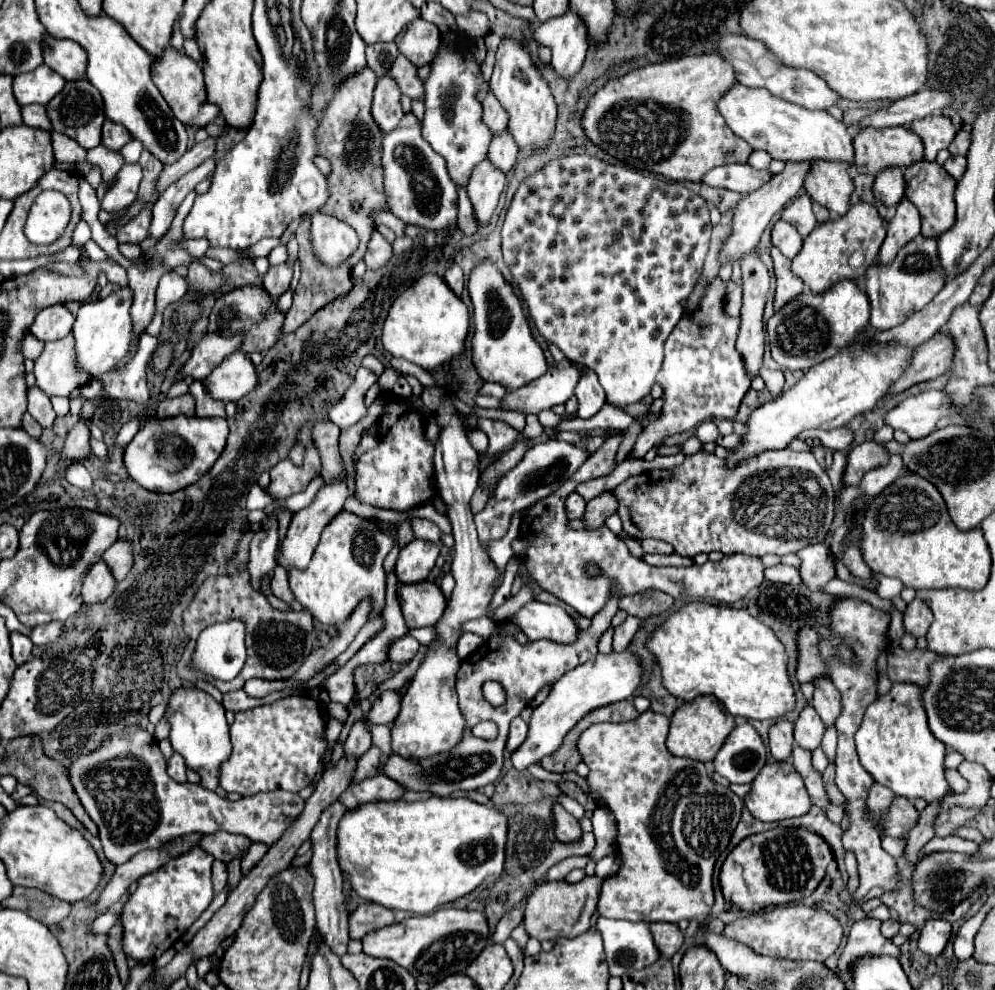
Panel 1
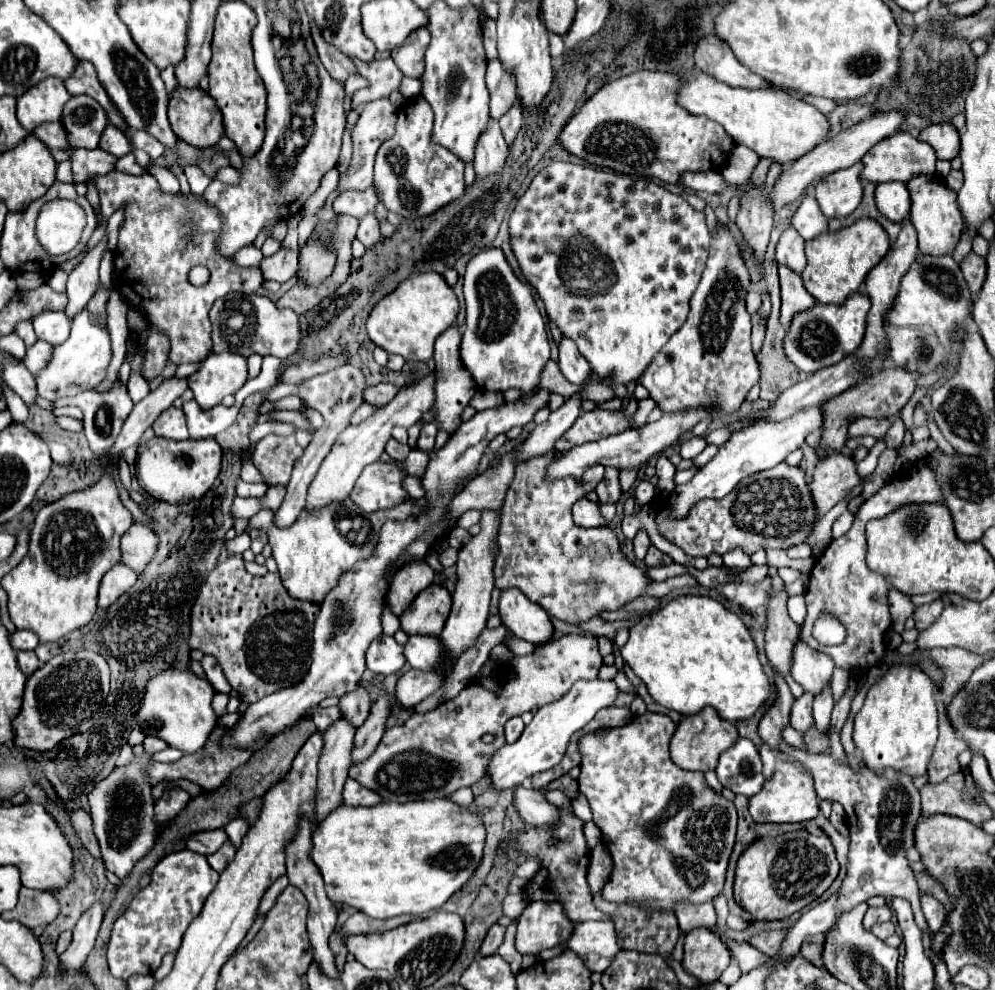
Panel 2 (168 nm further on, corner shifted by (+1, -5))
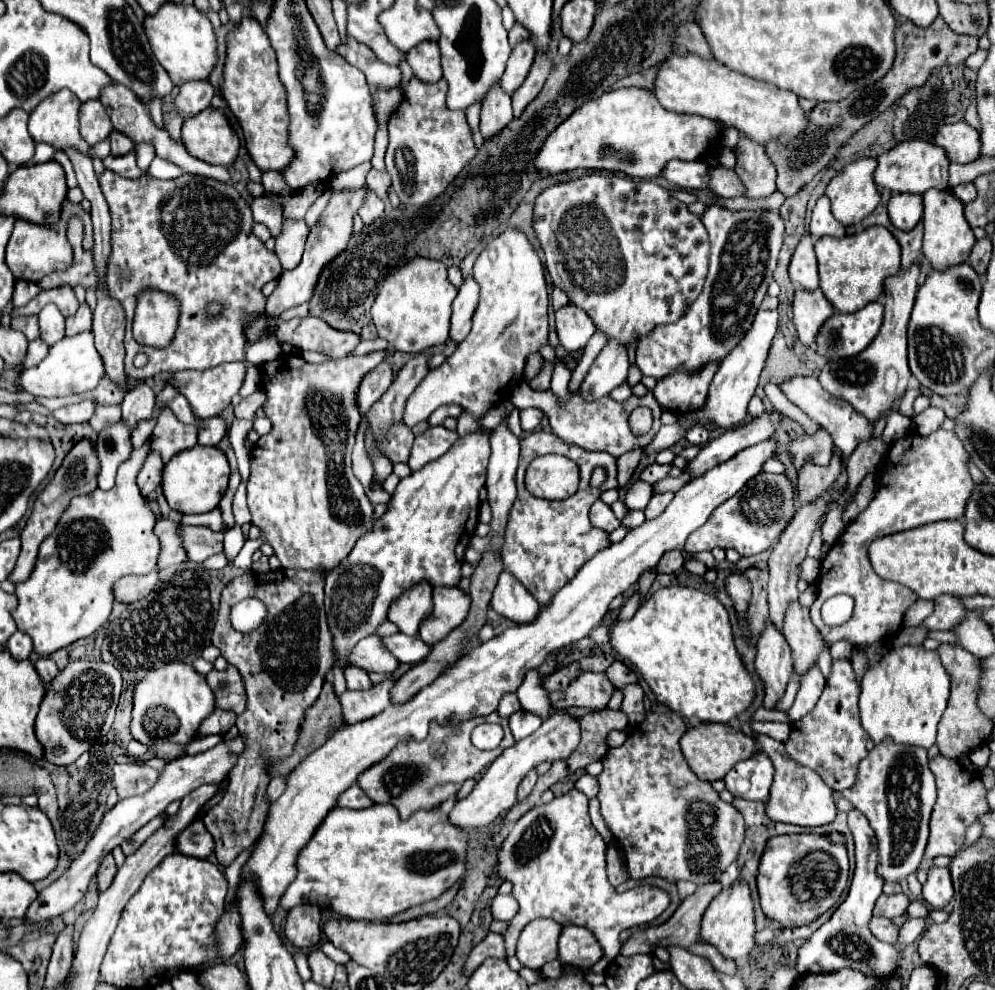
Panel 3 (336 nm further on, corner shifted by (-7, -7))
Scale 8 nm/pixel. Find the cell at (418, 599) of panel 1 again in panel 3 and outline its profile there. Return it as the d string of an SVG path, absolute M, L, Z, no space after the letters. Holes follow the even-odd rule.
M434 588L434 610L420 626L420 638L434 646L458 628L470 610L470 596L460 588Z

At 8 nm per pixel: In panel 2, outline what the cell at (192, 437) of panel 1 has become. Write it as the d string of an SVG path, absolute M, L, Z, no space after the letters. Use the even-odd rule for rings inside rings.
M156 438L150 446L142 448L136 456L136 478L138 484L154 498L168 504L180 504L198 500L214 484L222 464L220 444L210 440L166 440Z

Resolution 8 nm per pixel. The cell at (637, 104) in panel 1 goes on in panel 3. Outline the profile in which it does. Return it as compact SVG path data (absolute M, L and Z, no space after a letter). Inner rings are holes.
M618 88L586 102L566 118L546 138L534 164L548 176L586 168L624 172L630 178L652 178L660 176L668 160L700 160L706 152L716 152L718 142L720 134L714 120L670 112L658 104L650 90Z

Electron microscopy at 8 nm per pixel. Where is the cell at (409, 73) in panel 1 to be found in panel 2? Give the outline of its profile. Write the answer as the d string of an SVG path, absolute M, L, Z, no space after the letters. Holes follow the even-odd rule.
M392 58L388 60L372 60L372 62L362 62L354 60L358 72L362 78L368 80L368 86L352 94L352 110L362 108L366 102L386 98L390 92L400 88L400 82L404 74L398 70Z

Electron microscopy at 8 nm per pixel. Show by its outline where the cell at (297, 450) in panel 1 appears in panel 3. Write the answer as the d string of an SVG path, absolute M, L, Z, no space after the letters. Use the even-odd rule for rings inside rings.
M384 360L362 380L362 386L358 390L358 408L362 414L390 388L390 382L394 382L392 366Z

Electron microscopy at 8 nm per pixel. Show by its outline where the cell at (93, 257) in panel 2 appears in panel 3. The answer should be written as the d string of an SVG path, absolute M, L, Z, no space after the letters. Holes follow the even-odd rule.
M86 304L80 306L74 316L66 318L66 336L74 336L90 328L92 328L92 310Z

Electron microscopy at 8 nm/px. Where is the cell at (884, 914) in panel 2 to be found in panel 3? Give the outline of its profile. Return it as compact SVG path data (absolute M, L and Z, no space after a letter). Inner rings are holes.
M882 894L878 900L876 900L876 906L874 906L874 914L876 916L884 916L884 918L896 918L900 914L906 912L910 900L906 894L892 894L892 896L886 896Z

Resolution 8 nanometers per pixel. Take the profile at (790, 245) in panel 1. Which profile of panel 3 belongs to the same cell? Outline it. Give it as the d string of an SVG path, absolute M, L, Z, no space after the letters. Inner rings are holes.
M804 234L790 262L790 280L796 288L804 288L808 292L818 288L818 270L816 270L816 254L812 246L810 234Z

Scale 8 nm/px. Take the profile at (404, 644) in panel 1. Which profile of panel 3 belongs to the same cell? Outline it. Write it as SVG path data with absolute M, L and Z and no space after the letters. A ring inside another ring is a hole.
M378 634L362 638L354 646L354 650L350 650L348 662L368 672L378 672L378 674L392 674L400 666L398 660L382 646Z

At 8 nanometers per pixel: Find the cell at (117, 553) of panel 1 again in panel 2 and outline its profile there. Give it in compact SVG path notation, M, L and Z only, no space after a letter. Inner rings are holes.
M134 522L130 532L126 532L126 536L122 536L120 564L132 568L134 572L142 572L144 566L150 562L156 546L158 546L156 534L152 530L148 530L146 526Z

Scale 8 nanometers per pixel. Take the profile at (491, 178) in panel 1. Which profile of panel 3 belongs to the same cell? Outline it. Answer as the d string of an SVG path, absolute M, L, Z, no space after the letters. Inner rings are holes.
M496 82L490 88L490 94L486 94L482 102L482 114L480 114L480 132L488 140L498 130L502 130L512 120L512 106L510 96L500 88L500 82Z

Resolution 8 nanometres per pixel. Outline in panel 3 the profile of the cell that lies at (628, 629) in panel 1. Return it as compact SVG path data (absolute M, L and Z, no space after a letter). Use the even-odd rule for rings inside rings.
M614 662L614 664L606 670L606 676L608 676L608 680L614 684L616 690L624 690L628 684L636 684L636 682L638 682L636 674L634 674L626 664L622 664L622 662Z

